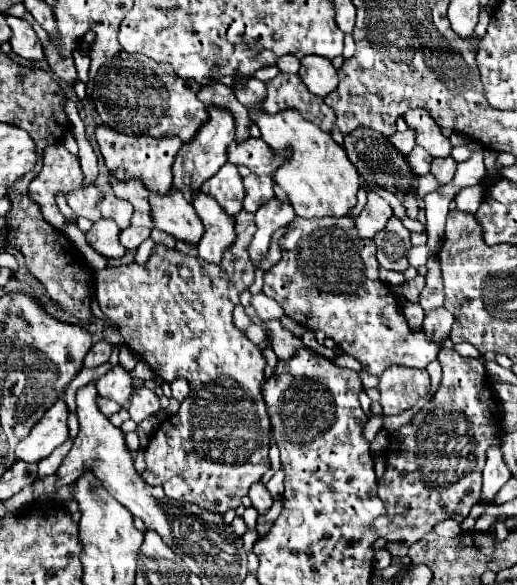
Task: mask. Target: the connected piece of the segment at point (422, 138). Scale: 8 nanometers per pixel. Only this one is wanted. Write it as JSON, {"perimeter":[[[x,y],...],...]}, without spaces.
{"perimeter":[[[414,108],[404,116],[408,128],[416,132],[416,144],[422,146],[432,158],[446,158],[450,156],[452,144],[448,138],[442,136],[440,126],[428,116],[428,110]]]}

